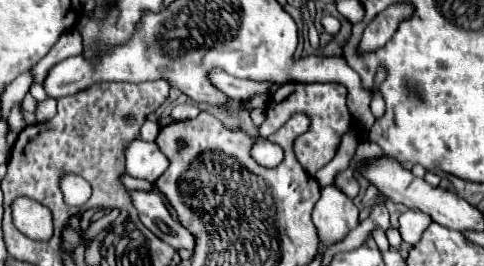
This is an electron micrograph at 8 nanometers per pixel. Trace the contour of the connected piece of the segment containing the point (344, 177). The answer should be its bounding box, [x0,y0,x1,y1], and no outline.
[335,169,360,199]

